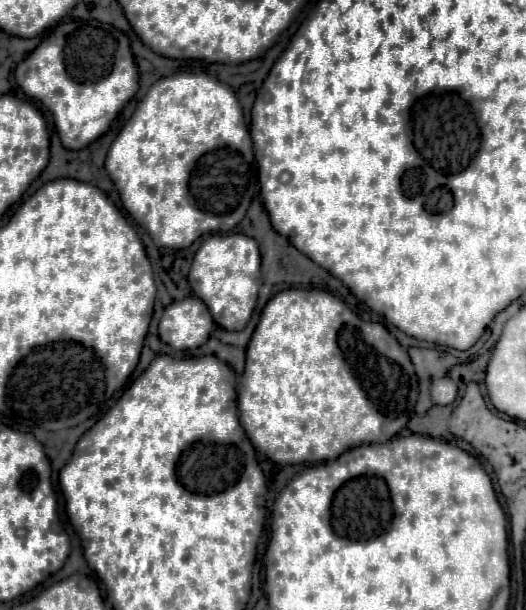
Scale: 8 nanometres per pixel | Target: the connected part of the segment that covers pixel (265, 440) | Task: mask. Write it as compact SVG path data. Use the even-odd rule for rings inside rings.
M288 289L276 294L264 308L262 318L250 338L246 351L245 370L237 387L237 406L239 421L248 434L250 442L258 452L266 454L276 464L310 464L314 465L327 460L338 458L344 450L370 444L370 442L388 442L394 438L410 420L418 398L418 380L408 358L408 352L398 344L398 340L382 326L374 322L364 322L338 297L325 290L294 290Z

